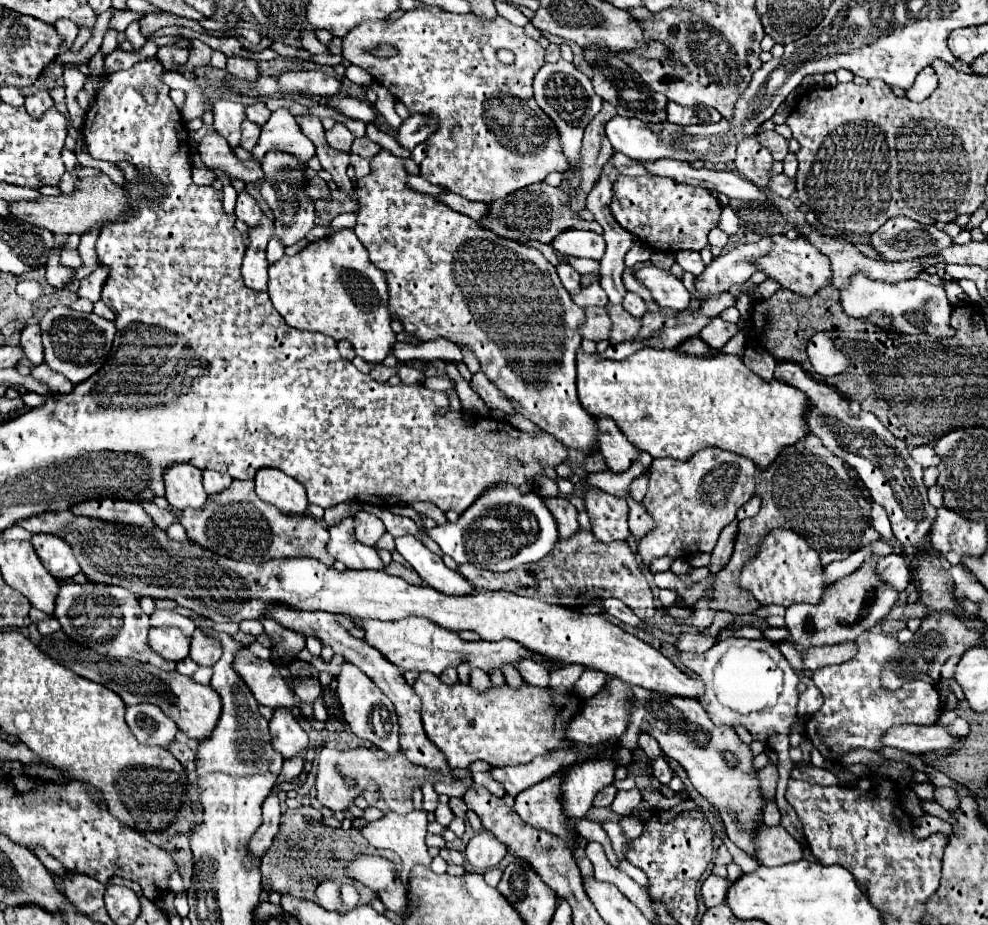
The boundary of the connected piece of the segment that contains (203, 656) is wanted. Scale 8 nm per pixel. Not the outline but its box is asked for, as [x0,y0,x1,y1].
[189,628,223,666]

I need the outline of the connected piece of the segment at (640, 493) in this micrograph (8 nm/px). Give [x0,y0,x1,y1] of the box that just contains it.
[629,472,647,502]

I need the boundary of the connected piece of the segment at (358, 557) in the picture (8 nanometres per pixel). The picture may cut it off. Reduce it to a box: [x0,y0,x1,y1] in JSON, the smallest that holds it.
[327,516,383,570]

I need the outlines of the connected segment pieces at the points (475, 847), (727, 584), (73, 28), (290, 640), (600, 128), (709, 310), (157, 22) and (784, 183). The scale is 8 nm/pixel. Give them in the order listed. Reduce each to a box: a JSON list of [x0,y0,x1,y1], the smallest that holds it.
[[465,830,507,870],[697,434,881,614],[55,20,79,52],[261,618,305,666],[571,102,617,214],[702,292,737,318],[141,12,207,36],[771,174,795,198]]

